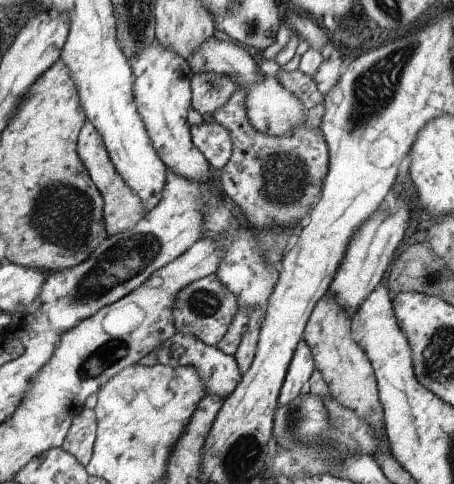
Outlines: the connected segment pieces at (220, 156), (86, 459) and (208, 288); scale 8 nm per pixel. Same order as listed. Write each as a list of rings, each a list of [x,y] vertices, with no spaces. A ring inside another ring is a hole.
[[[202,122],[191,128],[192,143],[202,152],[206,161],[222,170],[232,155],[232,141],[228,130],[218,122]]]
[[[83,410],[74,418],[66,441],[61,447],[70,452],[80,464],[86,466],[92,459],[93,443],[96,434],[96,416],[94,410]]]
[[[216,274],[206,276],[178,292],[173,308],[176,333],[194,334],[194,338],[216,347],[218,342],[226,336],[232,324],[232,318],[238,312],[238,307],[236,296],[228,290],[227,286],[222,286]]]

